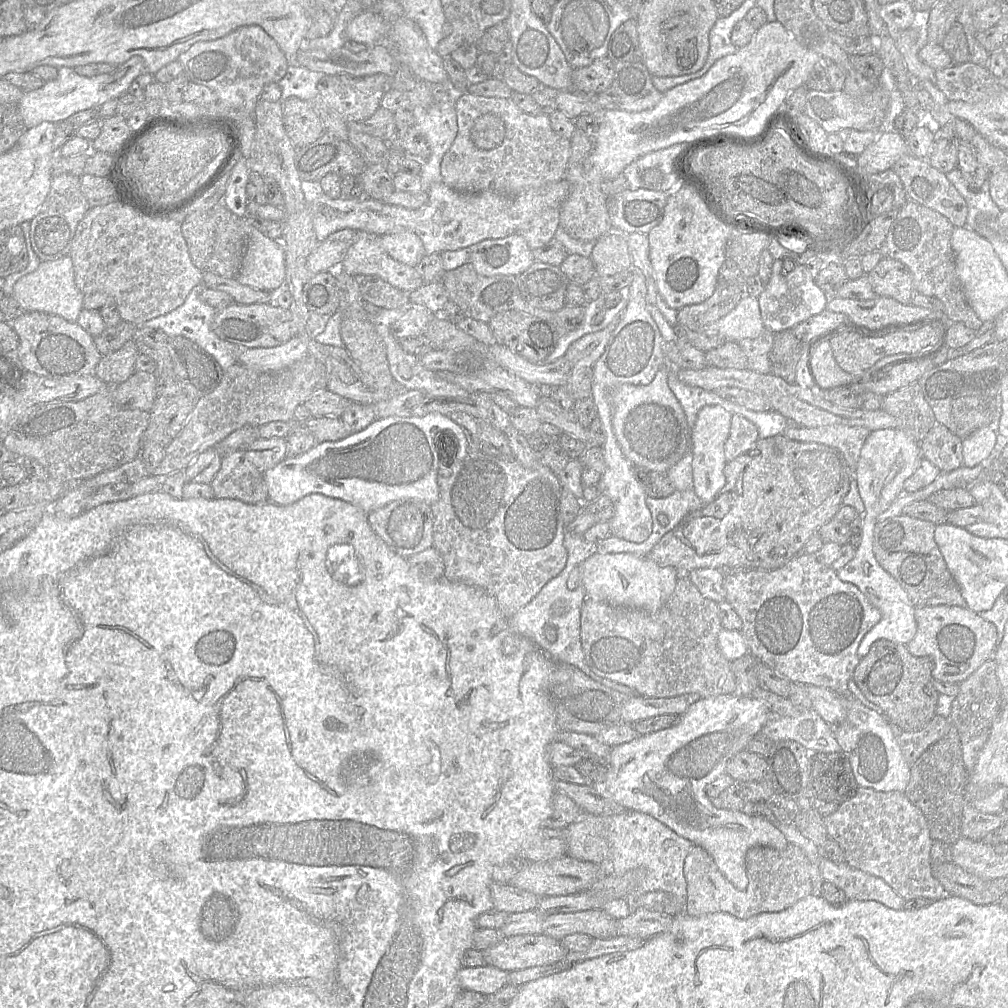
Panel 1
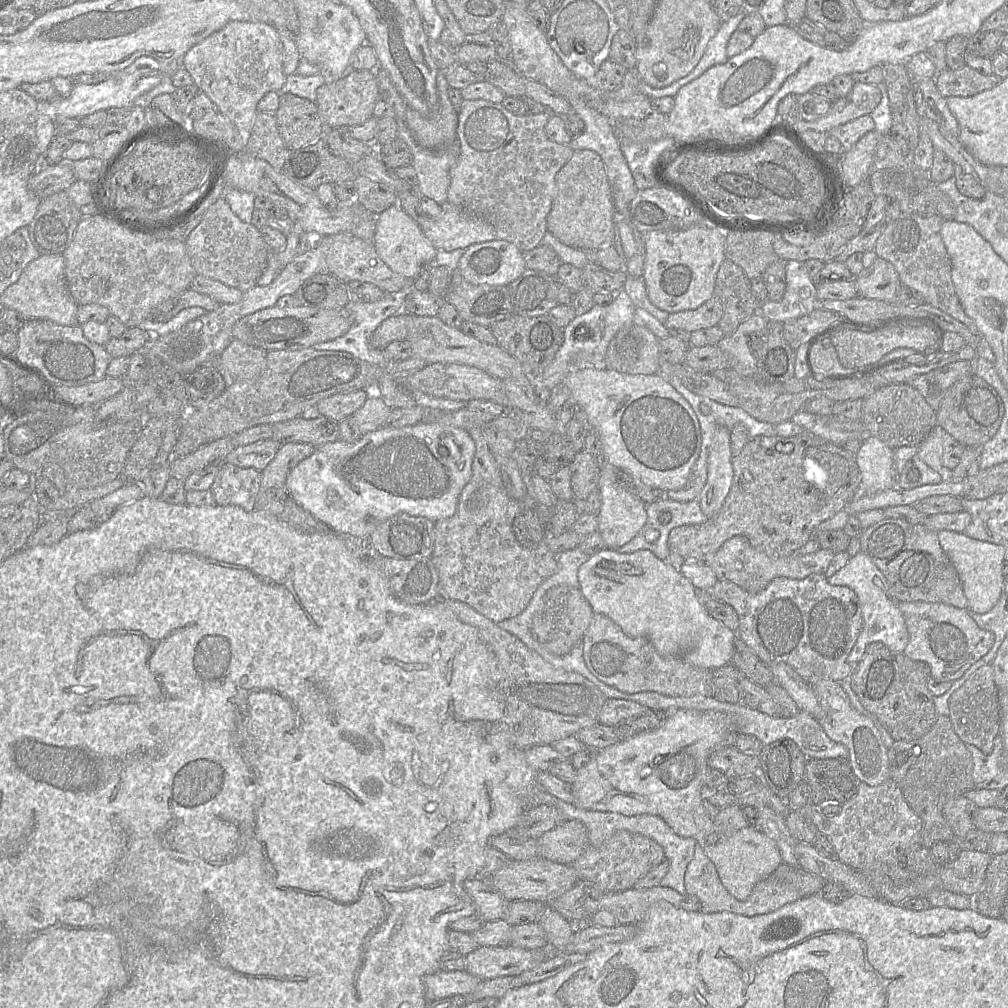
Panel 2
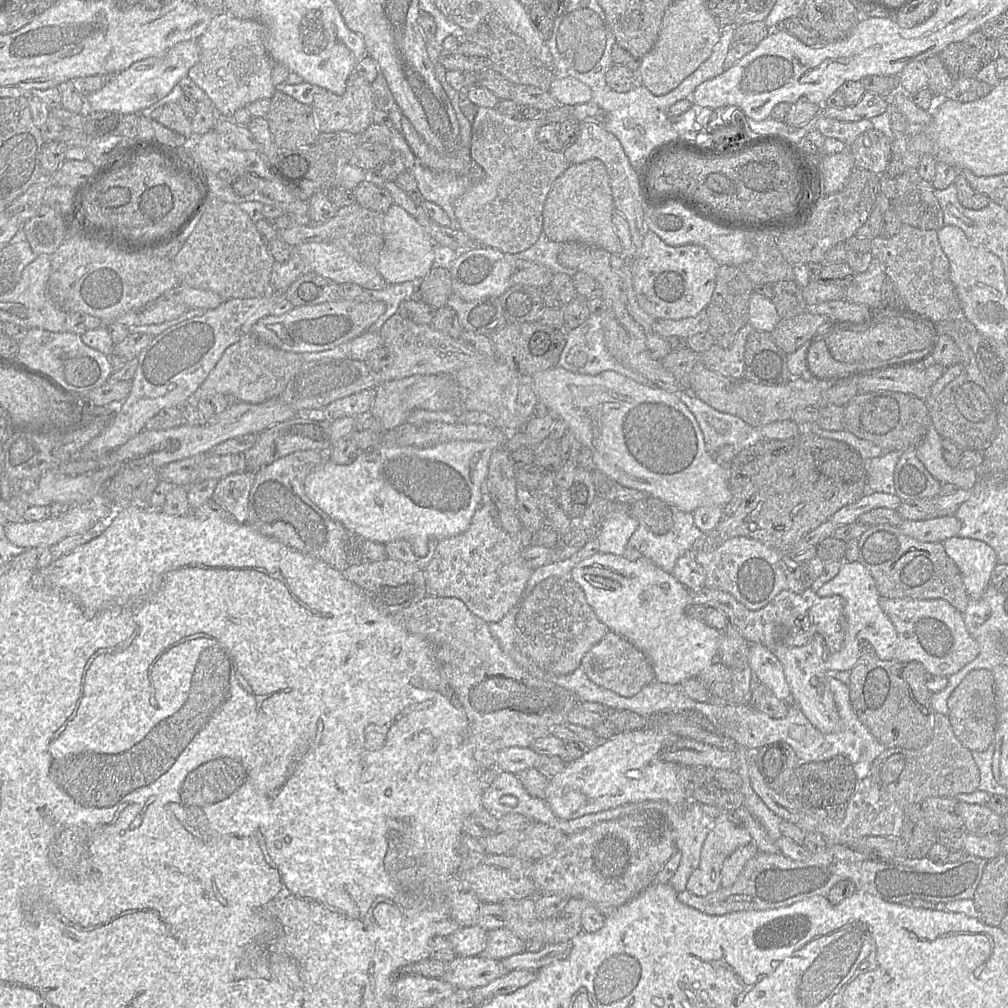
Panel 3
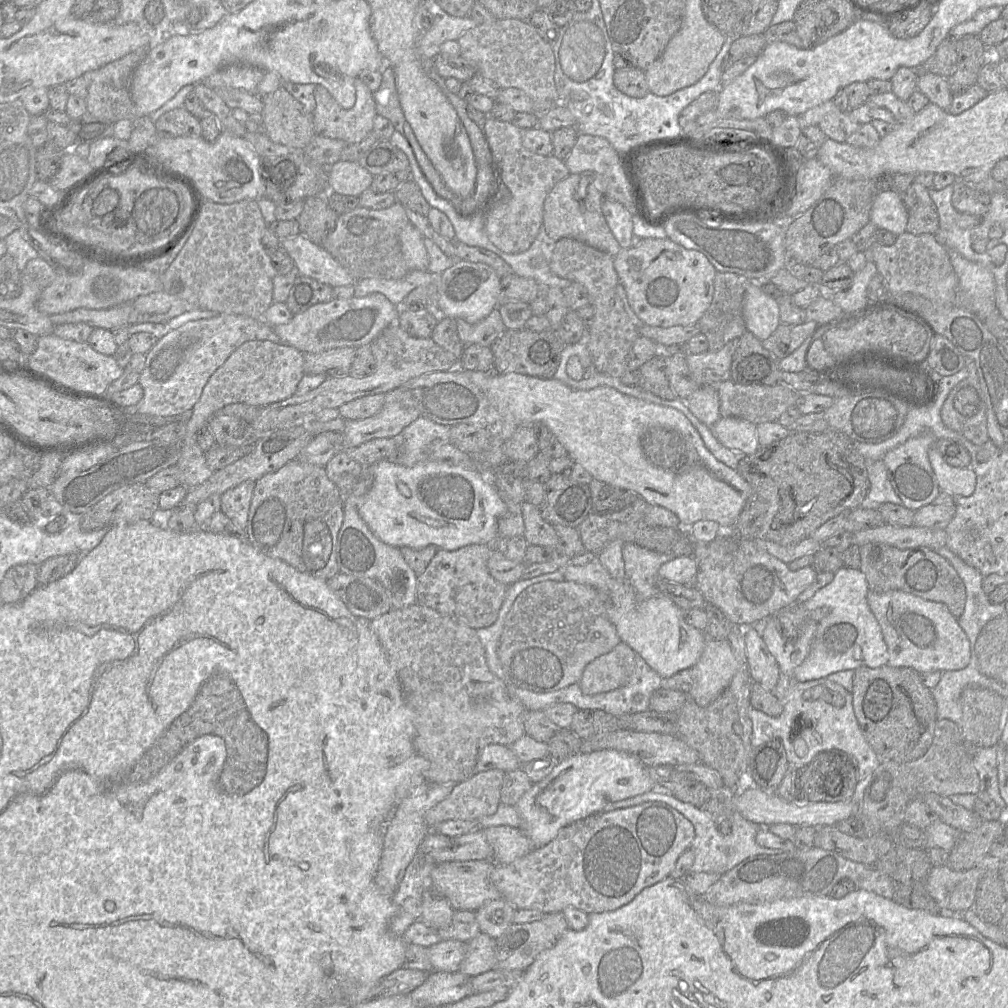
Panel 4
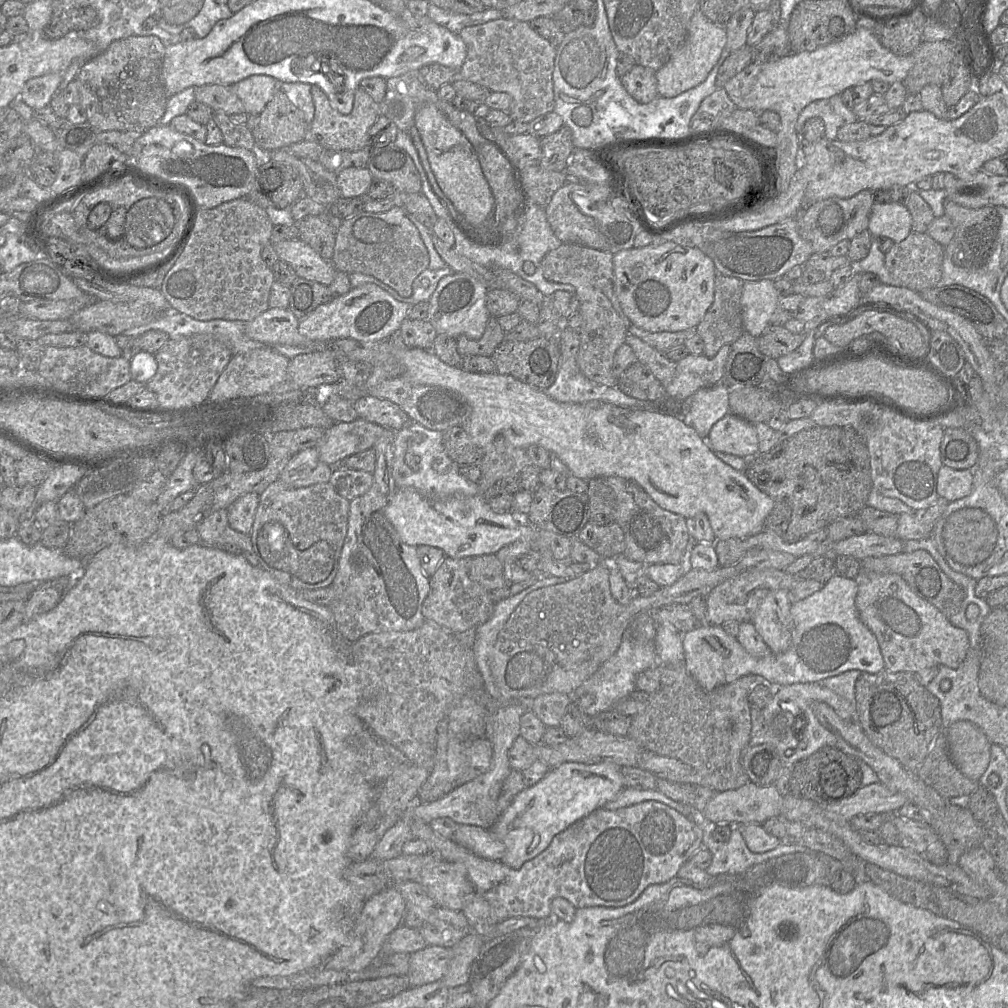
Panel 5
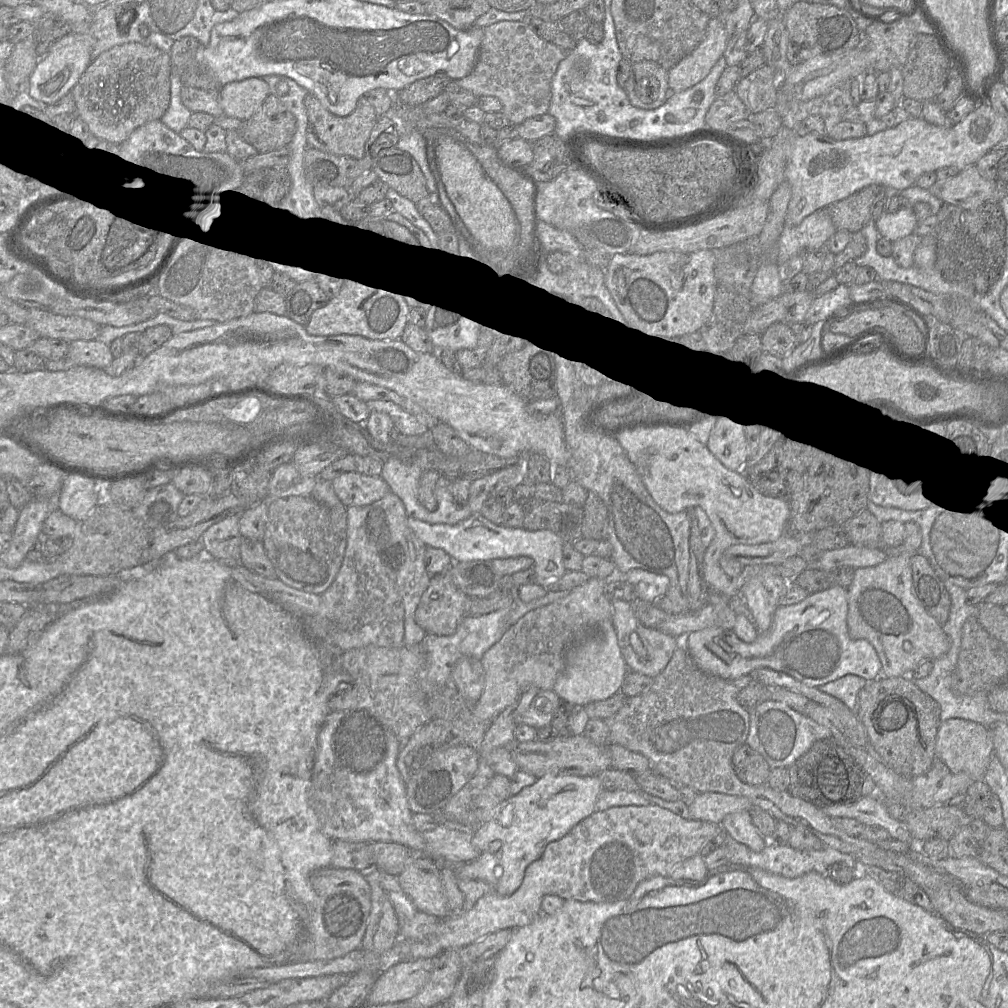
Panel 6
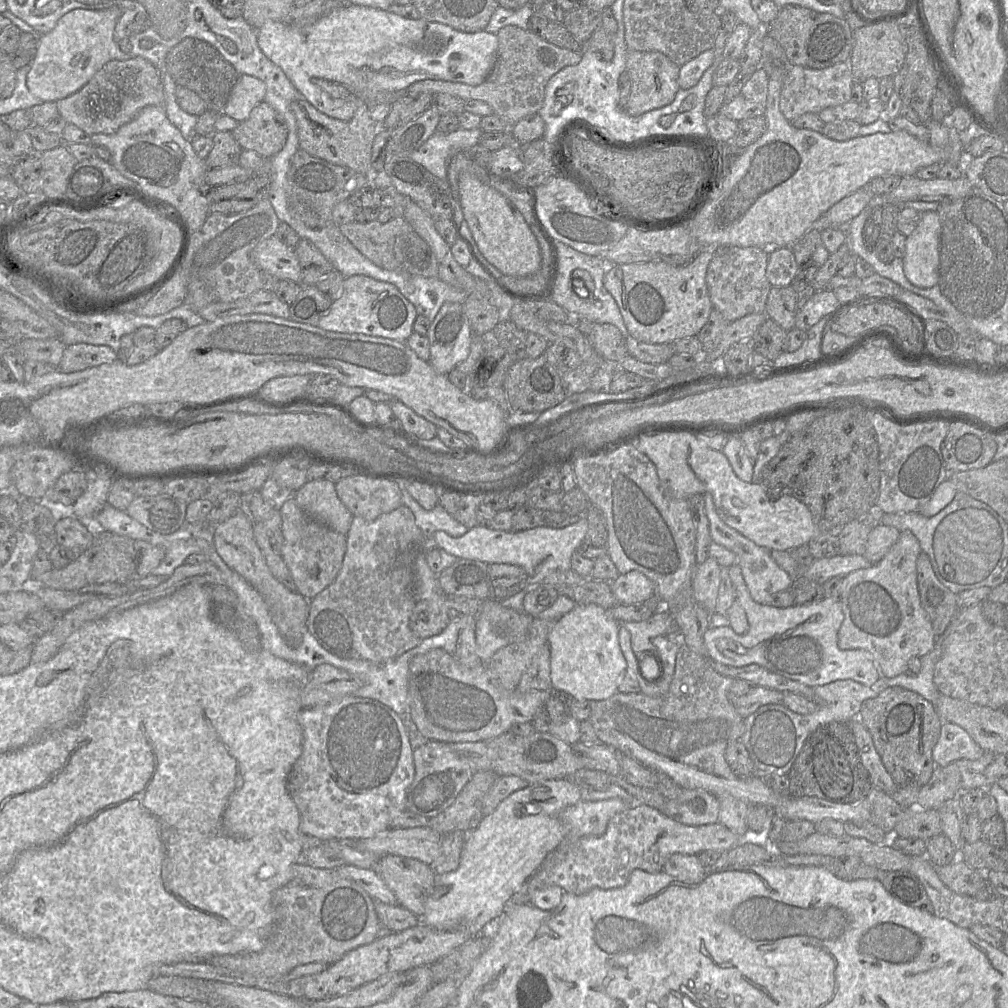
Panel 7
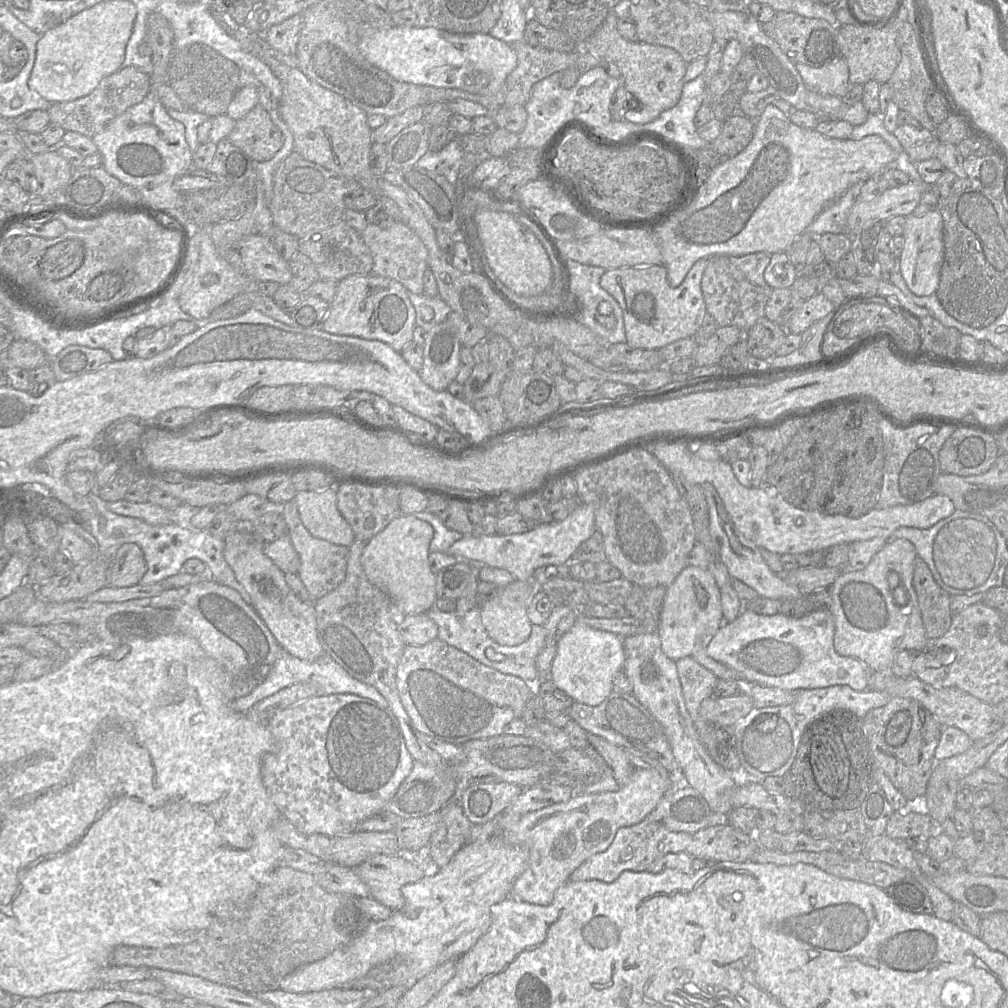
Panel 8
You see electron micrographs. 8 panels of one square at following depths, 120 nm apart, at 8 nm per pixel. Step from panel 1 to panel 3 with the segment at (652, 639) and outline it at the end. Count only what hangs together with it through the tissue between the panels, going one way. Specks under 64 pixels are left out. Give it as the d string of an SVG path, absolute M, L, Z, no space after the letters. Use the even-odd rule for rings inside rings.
M608 631L585 654L580 666L592 682L623 697L633 697L644 686L656 679L654 670L646 656L630 642L612 631Z

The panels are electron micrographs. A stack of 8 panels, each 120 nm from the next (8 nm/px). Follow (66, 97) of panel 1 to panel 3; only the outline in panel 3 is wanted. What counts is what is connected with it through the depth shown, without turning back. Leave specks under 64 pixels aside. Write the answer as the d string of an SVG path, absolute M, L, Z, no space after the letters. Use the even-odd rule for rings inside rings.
M197 40L178 42L164 54L133 63L128 69L107 79L101 89L85 96L85 110L112 111L123 115L140 114L144 109L168 95L189 69L199 60Z

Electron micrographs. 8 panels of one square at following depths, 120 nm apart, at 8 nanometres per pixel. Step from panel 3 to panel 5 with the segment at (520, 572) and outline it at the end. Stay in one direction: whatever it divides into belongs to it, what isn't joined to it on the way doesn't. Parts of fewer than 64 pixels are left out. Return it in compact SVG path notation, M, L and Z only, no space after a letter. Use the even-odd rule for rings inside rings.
M446 556L440 563L429 578L429 591L422 604L425 620L434 622L452 633L459 633L476 628L491 617L495 605L491 591L470 578L471 559L455 559Z

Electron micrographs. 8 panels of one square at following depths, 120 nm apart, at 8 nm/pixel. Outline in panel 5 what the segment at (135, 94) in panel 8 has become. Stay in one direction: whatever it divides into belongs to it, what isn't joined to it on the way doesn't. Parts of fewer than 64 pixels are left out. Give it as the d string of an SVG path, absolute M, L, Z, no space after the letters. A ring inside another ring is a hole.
M129 36L110 43L104 51L85 62L75 80L87 121L100 132L145 132L158 125L168 100L161 78L164 53L165 45L156 36Z

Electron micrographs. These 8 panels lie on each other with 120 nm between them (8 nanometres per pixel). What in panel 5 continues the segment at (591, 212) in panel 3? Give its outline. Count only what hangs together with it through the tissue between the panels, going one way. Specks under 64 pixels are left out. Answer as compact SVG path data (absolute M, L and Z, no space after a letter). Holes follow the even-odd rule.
M568 181L554 193L545 208L551 229L563 243L610 251L610 245L596 221L583 214L571 197L571 193L579 188L576 183Z

